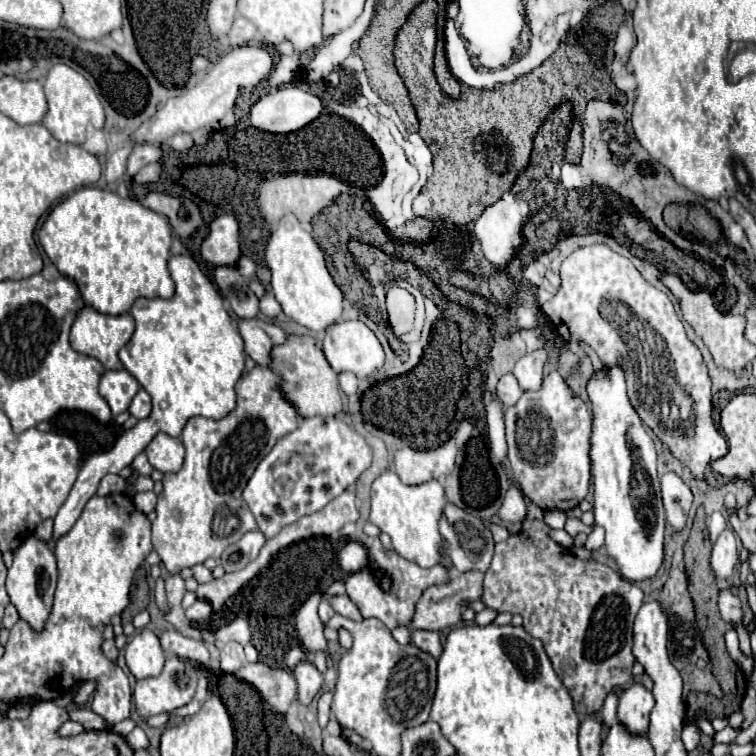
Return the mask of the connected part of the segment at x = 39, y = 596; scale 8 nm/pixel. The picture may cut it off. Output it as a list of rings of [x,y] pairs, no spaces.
[[[28,537],[16,551],[14,551],[14,565],[8,569],[8,597],[10,603],[18,609],[20,619],[24,619],[34,631],[42,631],[48,615],[52,611],[54,589],[56,589],[56,559],[52,549],[38,541],[36,537]]]

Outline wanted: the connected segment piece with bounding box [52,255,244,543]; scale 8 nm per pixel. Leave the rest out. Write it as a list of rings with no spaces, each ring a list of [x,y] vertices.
[[[190,255],[170,257],[168,271],[176,283],[174,297],[136,299],[130,309],[136,321],[136,331],[120,349],[120,361],[124,367],[150,393],[152,413],[150,417],[140,419],[132,429],[124,431],[110,449],[94,453],[86,459],[66,503],[54,517],[52,543],[62,539],[74,527],[86,501],[96,493],[100,479],[128,467],[156,433],[162,431],[178,437],[190,417],[202,415],[220,419],[236,407],[234,385],[244,371],[244,341],[238,329],[232,327],[232,317],[224,309],[216,286],[200,271],[198,263]]]

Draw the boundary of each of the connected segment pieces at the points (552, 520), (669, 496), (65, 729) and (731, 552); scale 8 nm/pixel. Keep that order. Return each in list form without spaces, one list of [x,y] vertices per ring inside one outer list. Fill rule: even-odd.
[[[558,509],[546,511],[546,513],[544,513],[544,521],[546,521],[546,525],[552,527],[552,529],[562,529],[562,527],[564,527],[564,521],[566,521],[566,513],[564,513],[564,511],[558,511]]]
[[[672,471],[660,477],[660,485],[662,485],[662,501],[666,509],[666,519],[674,529],[682,529],[686,525],[686,513],[692,505],[692,491]]]
[[[66,721],[66,723],[58,729],[58,735],[60,735],[60,737],[72,737],[72,735],[82,733],[82,731],[84,731],[84,727],[82,727],[80,723],[76,723],[76,721]]]
[[[724,529],[712,549],[712,569],[718,579],[728,579],[738,563],[738,545],[732,529]]]

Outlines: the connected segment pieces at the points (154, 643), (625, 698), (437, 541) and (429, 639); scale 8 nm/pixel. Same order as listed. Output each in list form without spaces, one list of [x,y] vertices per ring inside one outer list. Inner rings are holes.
[[[140,629],[128,639],[124,659],[136,679],[156,677],[164,667],[164,653],[160,649],[160,641],[150,629]]]
[[[632,683],[620,693],[618,705],[618,719],[624,723],[632,733],[646,733],[648,731],[648,717],[654,707],[652,693],[642,683]]]
[[[388,467],[382,471],[370,489],[370,521],[380,527],[380,531],[392,537],[392,549],[406,557],[408,561],[418,563],[420,567],[432,567],[436,563],[446,563],[448,559],[440,555],[442,537],[438,533],[438,519],[442,507],[446,505],[442,485],[432,479],[422,485],[406,485],[400,481],[396,471]]]
[[[412,629],[410,631],[410,637],[412,637],[412,643],[416,647],[420,647],[422,651],[430,653],[432,657],[440,657],[440,637],[436,631],[424,631],[424,629]]]

